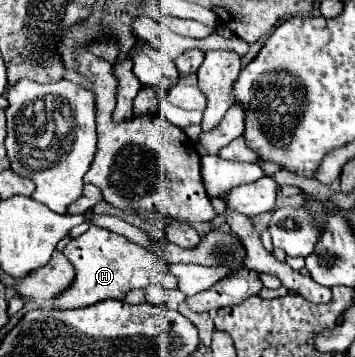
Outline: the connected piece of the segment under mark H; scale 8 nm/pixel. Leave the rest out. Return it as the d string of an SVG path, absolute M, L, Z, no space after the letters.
M91 225L91 229L81 237L71 239L63 249L63 253L75 267L75 279L65 291L53 297L51 301L53 309L77 309L77 307L87 307L105 299L125 299L125 295L131 289L135 287L145 289L149 285L149 271L155 271L155 273L169 271L167 263L159 259L155 253L135 245L123 235L117 235L97 225Z

